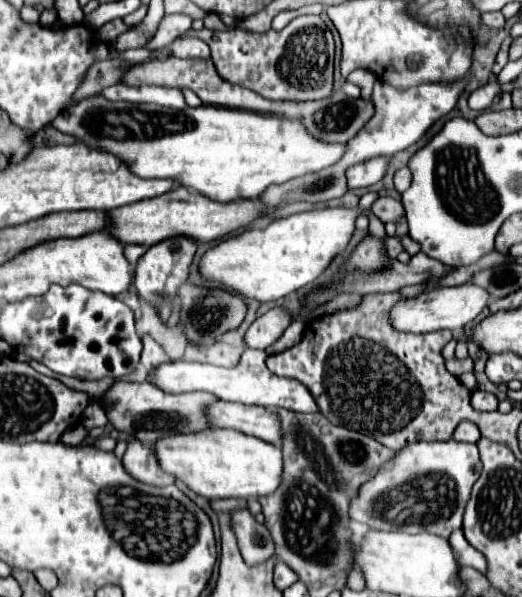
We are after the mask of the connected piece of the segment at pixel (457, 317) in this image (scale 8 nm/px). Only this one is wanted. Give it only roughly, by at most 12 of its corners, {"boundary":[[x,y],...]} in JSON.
{"boundary":[[471,282],[399,302],[401,332],[459,330],[491,294]]}

